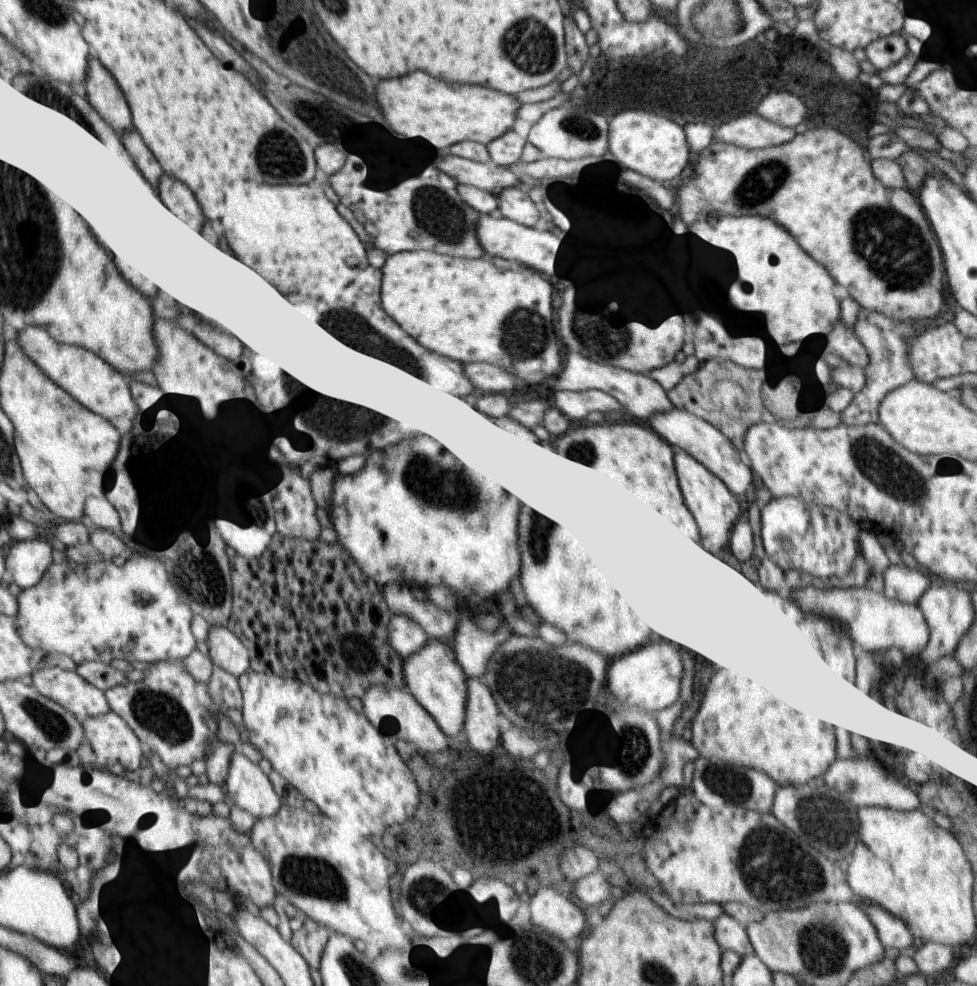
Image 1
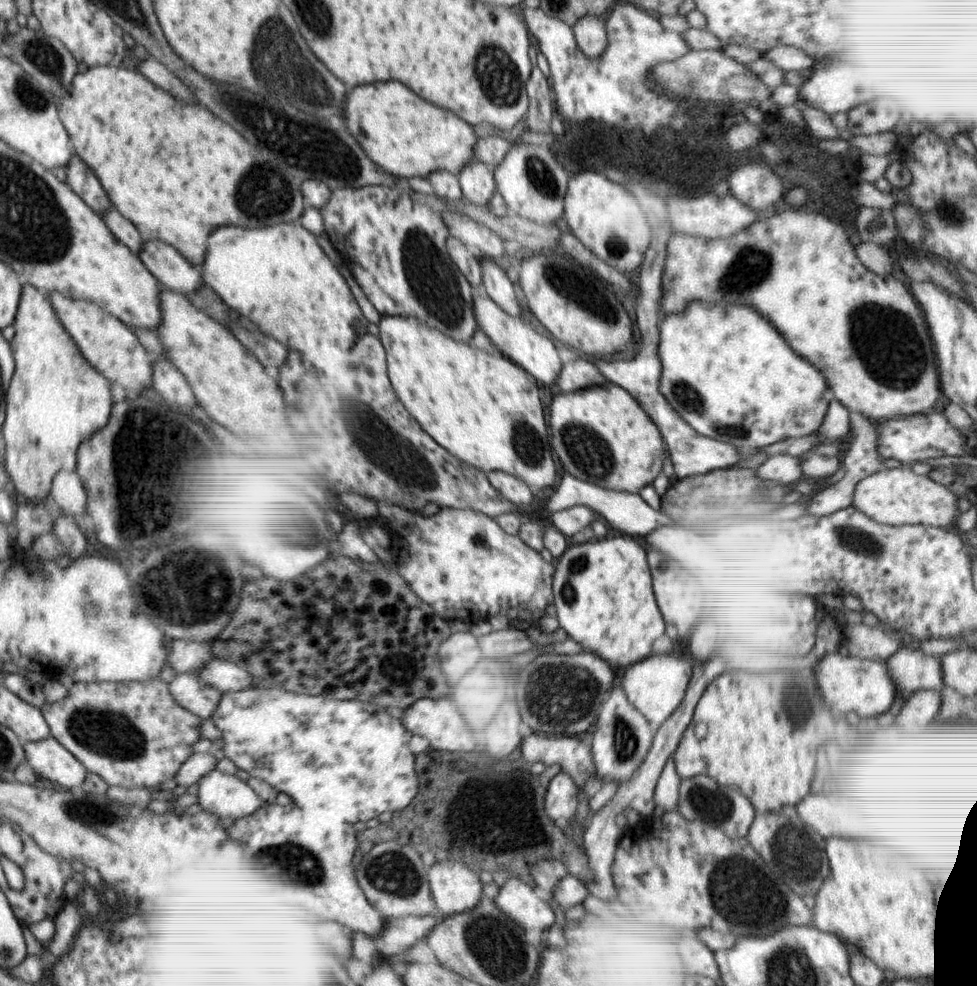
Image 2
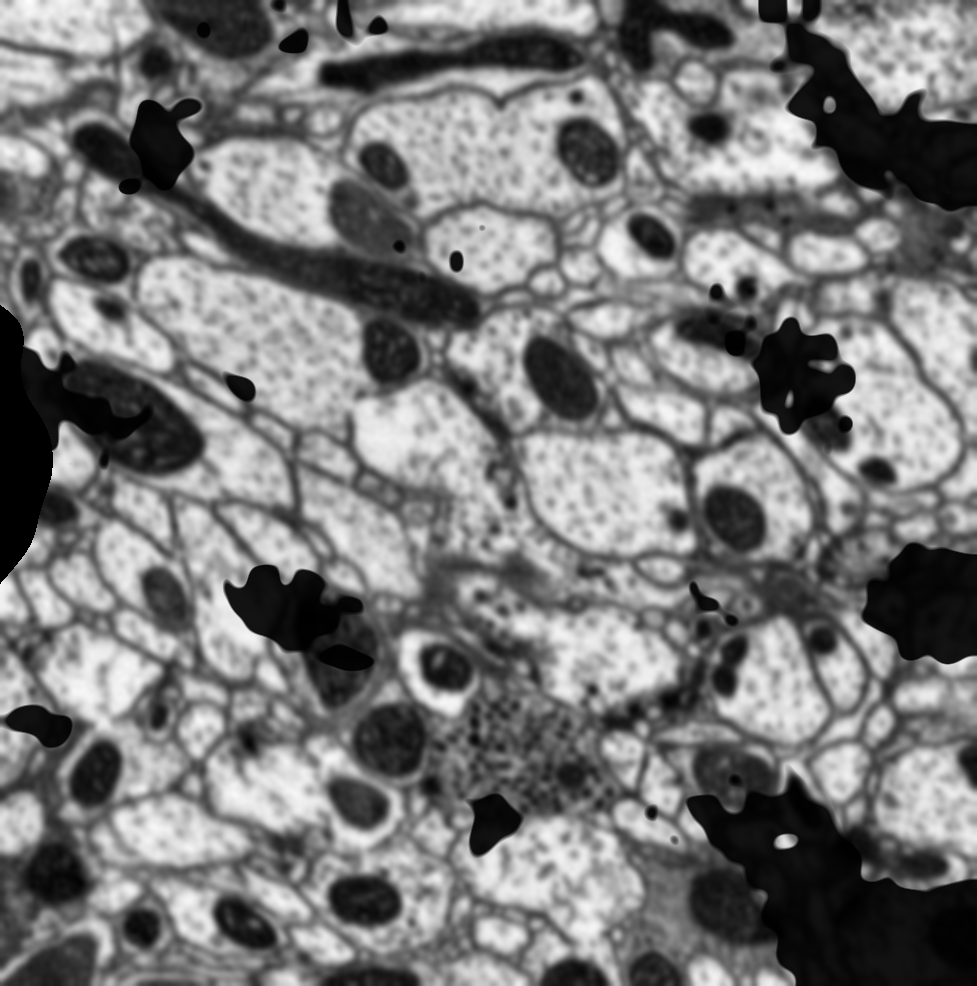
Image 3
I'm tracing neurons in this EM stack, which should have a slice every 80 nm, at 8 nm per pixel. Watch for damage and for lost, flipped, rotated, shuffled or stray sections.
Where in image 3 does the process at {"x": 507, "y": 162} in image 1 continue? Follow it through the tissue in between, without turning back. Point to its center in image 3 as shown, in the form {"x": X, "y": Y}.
{"x": 580, "y": 267}

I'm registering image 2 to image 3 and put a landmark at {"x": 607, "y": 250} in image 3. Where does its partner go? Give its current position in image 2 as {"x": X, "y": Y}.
{"x": 500, "y": 169}

